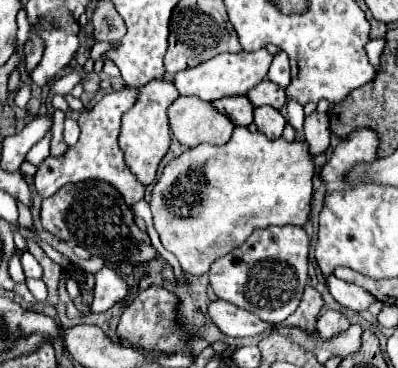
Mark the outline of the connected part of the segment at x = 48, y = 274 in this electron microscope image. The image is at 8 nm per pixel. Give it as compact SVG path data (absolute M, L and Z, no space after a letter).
M26 240L26 242L28 242L28 252L32 252L44 268L44 284L48 288L48 304L56 306L58 304L58 282L60 282L62 266L56 264L52 258L48 258L48 254L34 240Z

